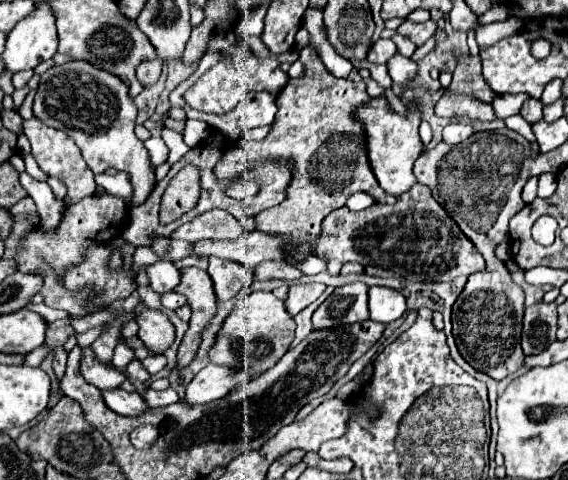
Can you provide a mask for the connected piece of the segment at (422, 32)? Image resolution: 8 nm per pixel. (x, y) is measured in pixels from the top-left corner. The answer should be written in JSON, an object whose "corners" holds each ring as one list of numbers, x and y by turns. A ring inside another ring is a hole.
{"corners":[[405,20,405,22,397,28,397,34,407,36,407,38,409,38,411,42,415,42,417,46,425,44,425,42,433,36,433,32,435,32,435,22,433,22,433,20,429,20,429,22,425,22,425,24,415,24,415,22,411,22,411,20]]}

